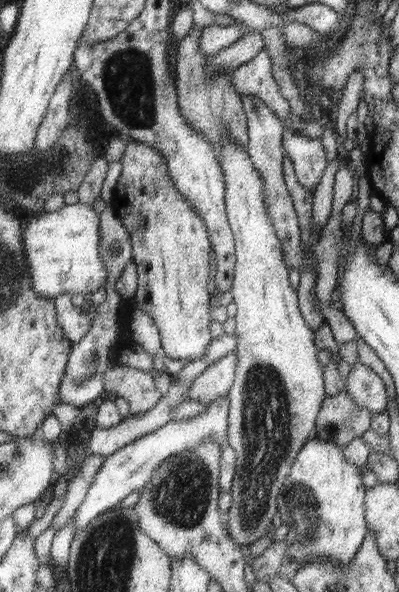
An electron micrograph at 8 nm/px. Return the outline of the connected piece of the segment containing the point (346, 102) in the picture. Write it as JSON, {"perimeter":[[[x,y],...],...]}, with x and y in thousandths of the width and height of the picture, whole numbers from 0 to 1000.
{"perimeter":[[[885,120],[870,133],[865,149],[860,150],[852,171],[847,174],[847,186],[842,206],[835,215],[850,233],[855,252],[860,250],[857,240],[870,230],[870,204],[885,188],[897,186],[902,171],[902,157],[910,152],[910,123],[905,120]]]}

